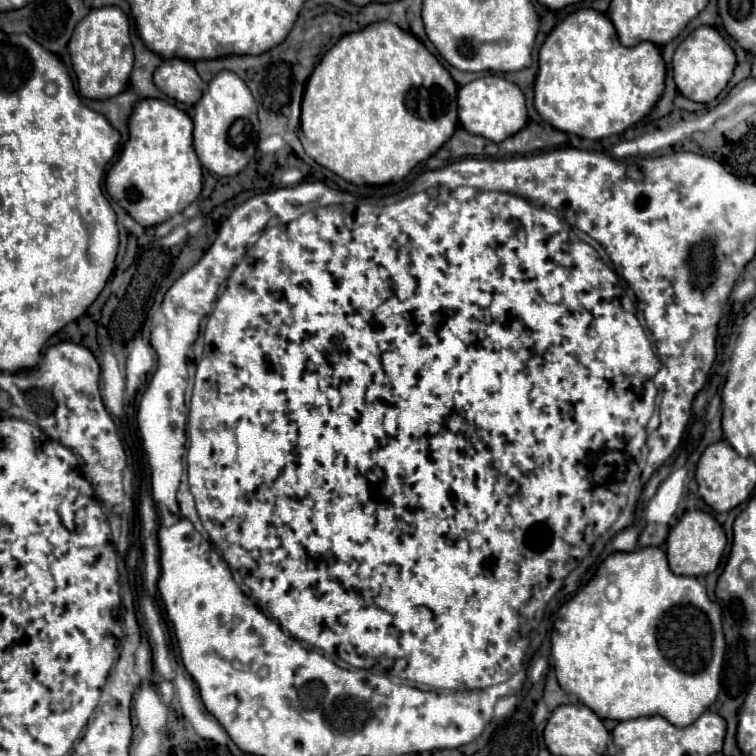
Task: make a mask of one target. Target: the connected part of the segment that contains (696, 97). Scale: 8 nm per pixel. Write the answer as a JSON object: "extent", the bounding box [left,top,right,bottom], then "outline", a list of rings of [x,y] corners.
{"extent":[673,27,735,103],"outline":[[[697,27],[673,55],[673,79],[681,95],[697,103],[711,103],[729,83],[735,69],[735,53],[713,27]]]}

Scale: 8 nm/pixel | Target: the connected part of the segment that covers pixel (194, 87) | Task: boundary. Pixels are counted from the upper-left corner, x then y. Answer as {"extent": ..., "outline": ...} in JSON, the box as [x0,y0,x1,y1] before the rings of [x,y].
{"extent":[155,59,205,105],"outline":[[[167,59],[163,61],[155,75],[155,85],[171,99],[187,105],[195,105],[203,95],[205,83],[197,75],[191,61],[185,59]]]}

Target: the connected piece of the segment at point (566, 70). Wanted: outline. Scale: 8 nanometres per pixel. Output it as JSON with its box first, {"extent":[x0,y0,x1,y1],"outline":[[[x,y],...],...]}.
{"extent":[535,9,665,139],"outline":[[[577,9],[547,35],[539,49],[535,109],[559,131],[585,139],[621,135],[649,115],[665,87],[665,63],[653,43],[623,47],[605,13]]]}

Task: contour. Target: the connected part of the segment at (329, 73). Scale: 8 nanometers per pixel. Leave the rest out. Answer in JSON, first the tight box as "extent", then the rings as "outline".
{"extent":[301,21,455,185],"outline":[[[389,21],[341,37],[311,73],[301,105],[301,131],[309,143],[307,155],[355,185],[383,185],[403,179],[417,163],[437,153],[455,129],[455,81],[417,37]]]}

